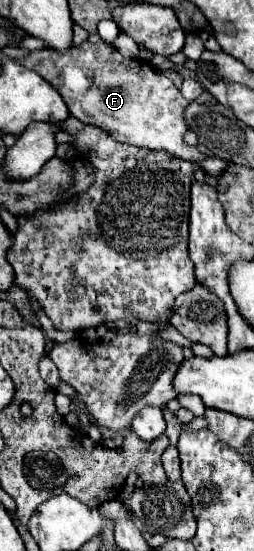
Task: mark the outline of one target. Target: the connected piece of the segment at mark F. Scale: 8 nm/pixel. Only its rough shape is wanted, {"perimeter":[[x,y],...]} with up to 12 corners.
{"perimeter":[[111,44],[19,62],[71,116],[215,178],[231,164],[185,144],[189,102]]}

